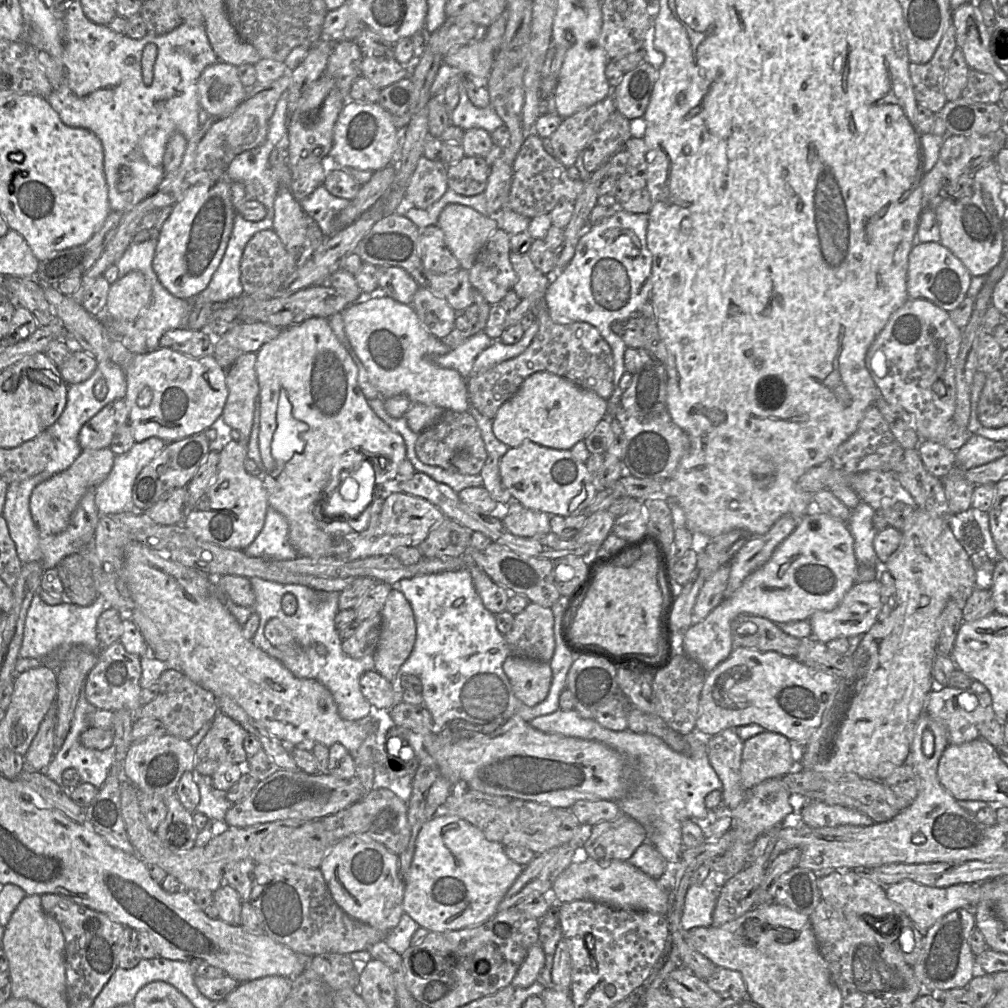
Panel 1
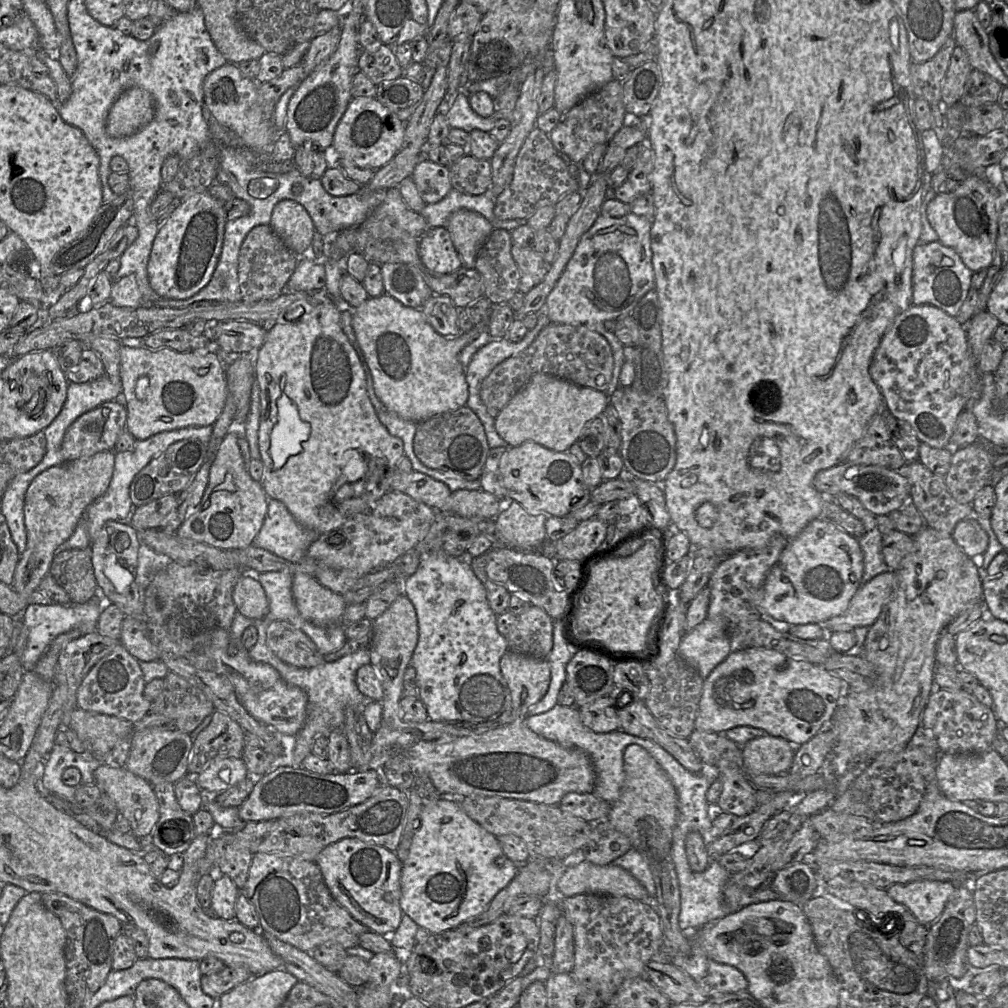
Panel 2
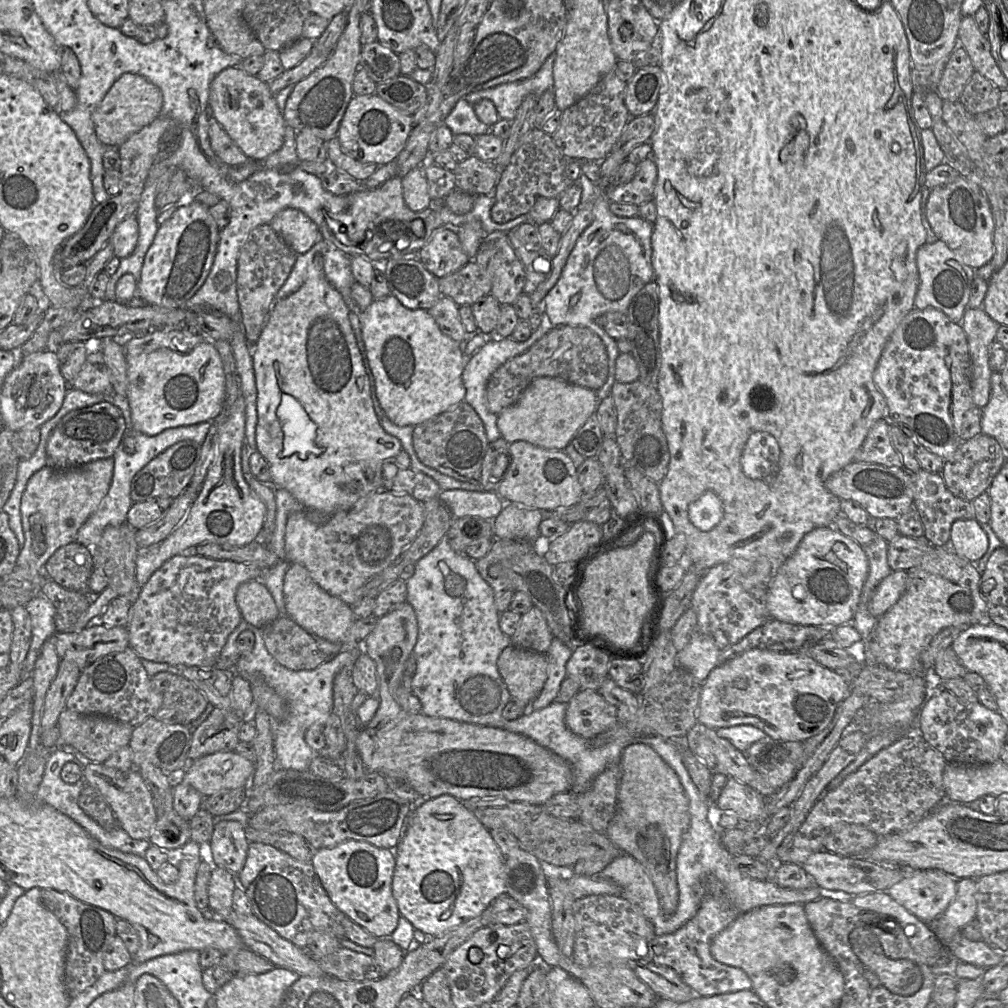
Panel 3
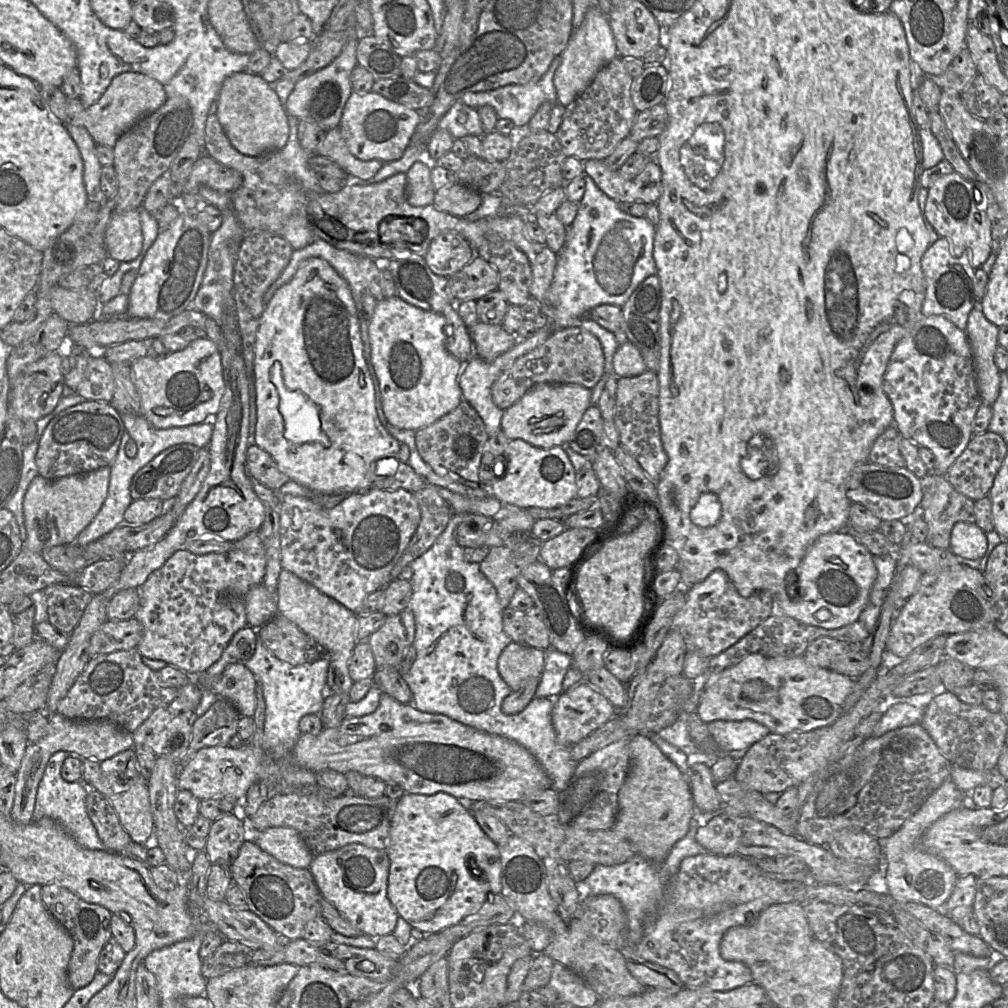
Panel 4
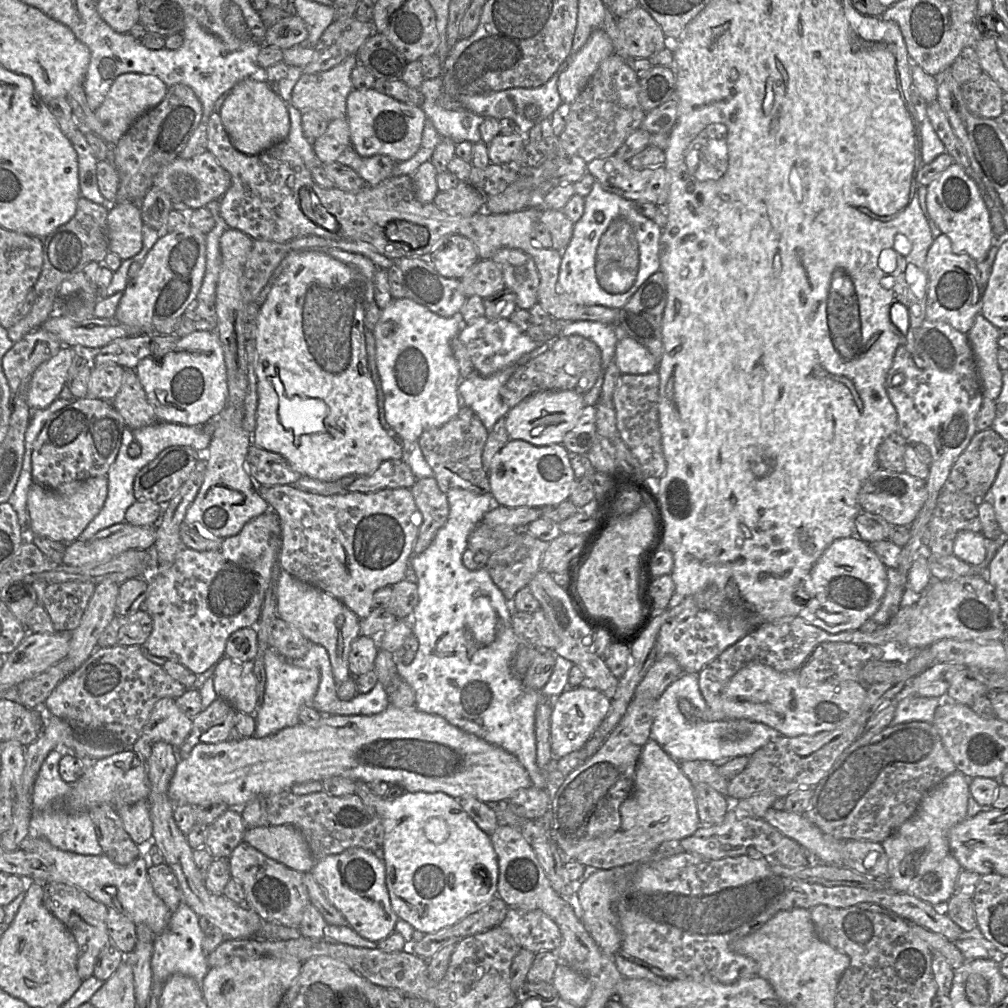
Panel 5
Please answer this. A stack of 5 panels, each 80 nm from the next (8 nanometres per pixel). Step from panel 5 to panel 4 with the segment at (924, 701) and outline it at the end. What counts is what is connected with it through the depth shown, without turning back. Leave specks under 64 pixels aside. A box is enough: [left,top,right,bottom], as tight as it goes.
[872,702,925,737]

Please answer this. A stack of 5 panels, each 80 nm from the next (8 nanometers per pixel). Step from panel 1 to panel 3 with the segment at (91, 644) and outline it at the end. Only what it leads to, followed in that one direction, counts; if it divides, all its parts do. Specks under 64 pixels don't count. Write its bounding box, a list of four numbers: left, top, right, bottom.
[23,594,57,676]

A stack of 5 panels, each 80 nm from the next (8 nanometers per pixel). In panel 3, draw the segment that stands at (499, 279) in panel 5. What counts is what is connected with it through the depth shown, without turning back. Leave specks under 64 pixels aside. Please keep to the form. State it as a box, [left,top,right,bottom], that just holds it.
[438,260,491,306]

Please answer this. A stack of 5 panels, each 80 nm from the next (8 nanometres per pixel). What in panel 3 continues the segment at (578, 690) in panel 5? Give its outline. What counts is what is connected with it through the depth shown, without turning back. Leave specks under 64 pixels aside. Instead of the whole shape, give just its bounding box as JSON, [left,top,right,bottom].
[565,689,618,739]

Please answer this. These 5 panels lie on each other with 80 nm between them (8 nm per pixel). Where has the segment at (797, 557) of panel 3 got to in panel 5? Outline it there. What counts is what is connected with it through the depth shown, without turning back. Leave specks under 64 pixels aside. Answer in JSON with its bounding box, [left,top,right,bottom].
[798,536,887,633]

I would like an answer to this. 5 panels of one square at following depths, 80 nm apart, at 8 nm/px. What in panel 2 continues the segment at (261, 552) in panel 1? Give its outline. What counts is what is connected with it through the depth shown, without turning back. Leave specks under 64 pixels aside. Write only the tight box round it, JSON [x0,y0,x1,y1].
[252,499,318,562]

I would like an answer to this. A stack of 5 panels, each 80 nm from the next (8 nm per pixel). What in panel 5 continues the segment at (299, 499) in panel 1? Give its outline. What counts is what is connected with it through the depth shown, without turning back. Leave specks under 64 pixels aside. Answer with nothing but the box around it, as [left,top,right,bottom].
[252,251,402,482]

